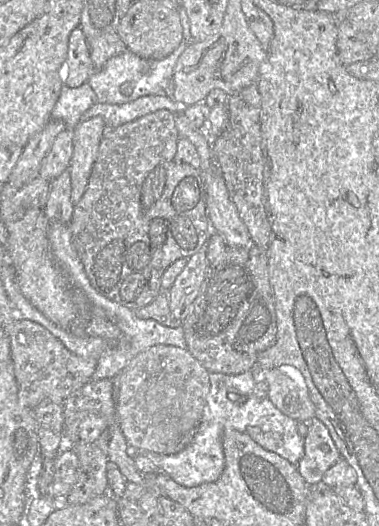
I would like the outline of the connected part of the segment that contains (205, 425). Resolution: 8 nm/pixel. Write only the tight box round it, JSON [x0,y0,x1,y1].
[128,370,304,487]

